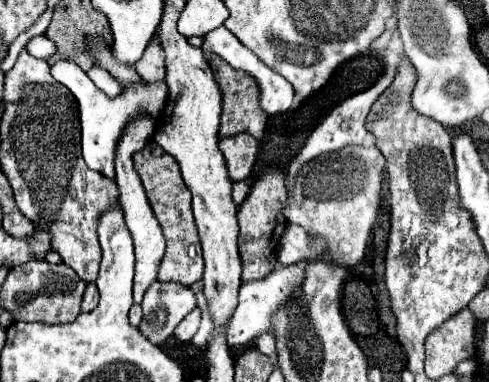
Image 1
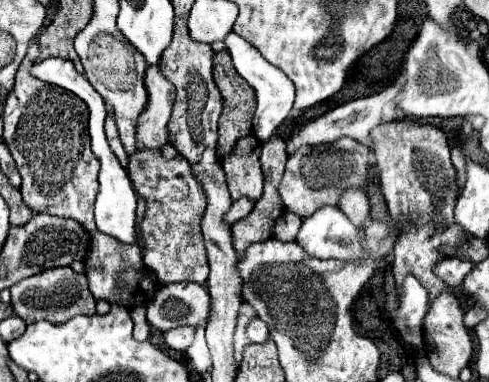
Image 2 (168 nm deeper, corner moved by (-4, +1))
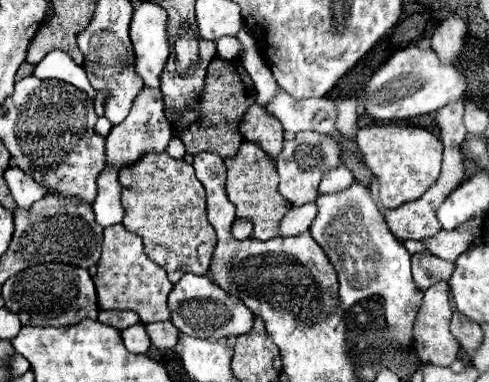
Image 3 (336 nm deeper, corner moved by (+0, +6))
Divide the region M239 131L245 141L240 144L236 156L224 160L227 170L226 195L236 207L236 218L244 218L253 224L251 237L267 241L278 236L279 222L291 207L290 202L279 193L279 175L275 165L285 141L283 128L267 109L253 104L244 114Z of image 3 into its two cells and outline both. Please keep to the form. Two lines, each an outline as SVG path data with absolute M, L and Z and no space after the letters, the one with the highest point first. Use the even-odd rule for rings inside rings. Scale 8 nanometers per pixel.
M258 104L251 105L240 122L239 131L244 140L256 143L268 157L277 160L285 137L280 121L267 109Z
M245 140L240 144L236 156L226 158L224 163L227 170L226 195L236 207L236 218L251 221L253 224L251 237L262 241L277 237L279 222L285 217L291 204L279 193L279 175L275 160L268 157L256 143Z

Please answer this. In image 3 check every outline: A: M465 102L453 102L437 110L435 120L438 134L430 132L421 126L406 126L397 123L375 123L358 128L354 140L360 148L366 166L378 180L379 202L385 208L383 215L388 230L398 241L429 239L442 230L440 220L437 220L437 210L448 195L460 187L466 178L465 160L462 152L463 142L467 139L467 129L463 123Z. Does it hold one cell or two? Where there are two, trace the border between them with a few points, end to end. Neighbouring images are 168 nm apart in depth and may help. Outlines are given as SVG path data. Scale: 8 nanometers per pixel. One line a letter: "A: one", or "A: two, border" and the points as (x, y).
A: two, border (438, 134), (442, 143), (442, 162), (437, 178), (418, 198), (385, 209)

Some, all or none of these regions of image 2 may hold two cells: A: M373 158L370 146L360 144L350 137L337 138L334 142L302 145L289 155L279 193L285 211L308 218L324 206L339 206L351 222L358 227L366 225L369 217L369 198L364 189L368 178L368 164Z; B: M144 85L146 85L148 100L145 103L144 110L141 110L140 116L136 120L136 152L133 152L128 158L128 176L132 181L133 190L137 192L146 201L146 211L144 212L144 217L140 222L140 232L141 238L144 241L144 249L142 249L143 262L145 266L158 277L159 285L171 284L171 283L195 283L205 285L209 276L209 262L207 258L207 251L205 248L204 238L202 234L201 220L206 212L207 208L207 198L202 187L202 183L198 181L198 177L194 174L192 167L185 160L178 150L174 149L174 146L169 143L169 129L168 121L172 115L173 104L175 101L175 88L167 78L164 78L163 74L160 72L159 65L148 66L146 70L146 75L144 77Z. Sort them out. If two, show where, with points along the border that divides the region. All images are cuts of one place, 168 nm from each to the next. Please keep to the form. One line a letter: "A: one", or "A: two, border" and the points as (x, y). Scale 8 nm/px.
A: two, border (363, 188), (360, 186), (344, 188), (339, 193), (339, 205)
B: two, border (169, 143), (157, 149), (137, 150)

